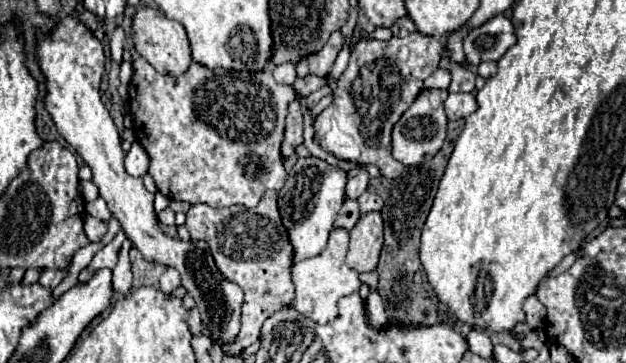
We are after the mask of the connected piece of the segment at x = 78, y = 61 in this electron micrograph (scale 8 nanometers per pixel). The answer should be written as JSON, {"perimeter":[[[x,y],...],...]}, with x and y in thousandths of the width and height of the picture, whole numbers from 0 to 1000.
{"perimeter":[[[104,47],[81,96],[62,96],[59,157],[62,185],[75,212],[78,256],[72,267],[72,295],[101,383],[117,399],[133,444],[145,460],[149,504],[155,510],[158,537],[171,554],[177,592],[190,609],[203,658],[232,719],[283,741],[289,758],[289,785],[299,796],[299,813],[312,824],[321,884],[337,895],[331,906],[343,923],[347,945],[372,945],[385,901],[385,791],[379,780],[366,780],[353,758],[327,664],[292,669],[257,636],[251,587],[244,576],[248,537],[228,515],[228,493],[209,488],[196,460],[193,377],[158,267],[158,229],[168,196],[165,124],[120,47]]]}

